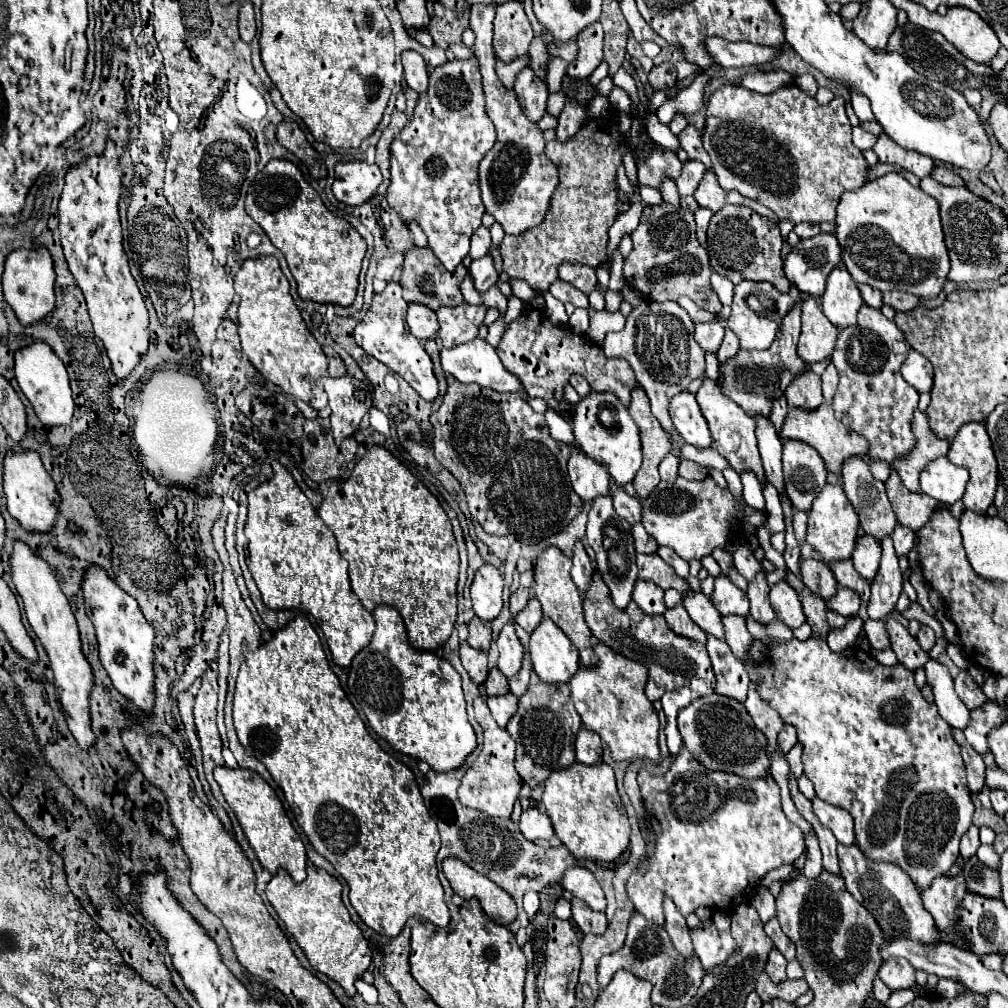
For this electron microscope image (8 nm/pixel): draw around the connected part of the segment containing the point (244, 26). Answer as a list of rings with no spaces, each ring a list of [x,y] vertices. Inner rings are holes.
[[[244,1],[240,7],[240,17],[238,17],[238,27],[240,27],[240,37],[244,43],[250,43],[256,35],[256,19],[252,11],[252,3]]]

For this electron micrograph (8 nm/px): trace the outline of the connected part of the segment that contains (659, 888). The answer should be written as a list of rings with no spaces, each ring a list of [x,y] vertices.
[[[682,745],[672,767],[662,777],[654,777],[648,771],[638,771],[638,785],[644,799],[648,821],[656,833],[654,853],[648,857],[648,871],[644,875],[632,873],[626,881],[626,891],[636,911],[640,911],[650,923],[664,927],[662,903],[670,897],[678,911],[686,917],[698,907],[712,907],[730,913],[736,905],[750,899],[760,879],[786,863],[794,863],[804,853],[802,831],[788,821],[780,803],[780,789],[772,777],[750,781],[732,773],[708,771],[696,761]]]

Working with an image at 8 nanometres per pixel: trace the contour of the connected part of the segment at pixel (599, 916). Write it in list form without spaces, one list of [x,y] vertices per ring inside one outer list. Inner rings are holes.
[[[572,899],[572,919],[576,921],[576,925],[584,931],[584,933],[604,933],[608,929],[608,919],[602,911],[594,911],[590,909],[584,901],[580,899]]]

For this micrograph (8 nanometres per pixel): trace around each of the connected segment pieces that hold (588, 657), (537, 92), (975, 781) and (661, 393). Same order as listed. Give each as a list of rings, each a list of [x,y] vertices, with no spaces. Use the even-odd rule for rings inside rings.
[[[546,547],[540,557],[534,563],[534,581],[532,581],[532,595],[540,601],[542,611],[546,617],[550,617],[564,633],[566,637],[574,643],[574,647],[580,653],[580,663],[582,667],[596,667],[598,659],[592,649],[592,633],[584,621],[584,611],[582,611],[582,597],[578,587],[574,585],[570,577],[570,567],[572,561],[566,557],[558,547]]]
[[[524,67],[520,75],[516,75],[514,91],[518,95],[518,103],[526,117],[530,121],[540,121],[540,117],[546,113],[546,101],[548,101],[548,89],[546,83],[534,75],[532,67]]]
[[[952,729],[952,735],[956,739],[956,743],[962,747],[962,757],[964,757],[964,765],[966,765],[966,779],[968,779],[968,787],[972,793],[980,793],[982,785],[984,785],[984,771],[986,771],[986,765],[984,765],[984,759],[980,753],[976,753],[968,741],[964,739],[962,731],[956,731]]]
[[[642,301],[626,317],[626,327],[620,333],[606,333],[602,349],[610,359],[626,359],[630,363],[636,373],[638,385],[646,391],[650,399],[652,415],[670,433],[672,455],[680,459],[682,439],[672,427],[668,403],[674,395],[686,391],[694,379],[704,375],[704,351],[694,339],[694,323],[688,313],[676,301]]]

